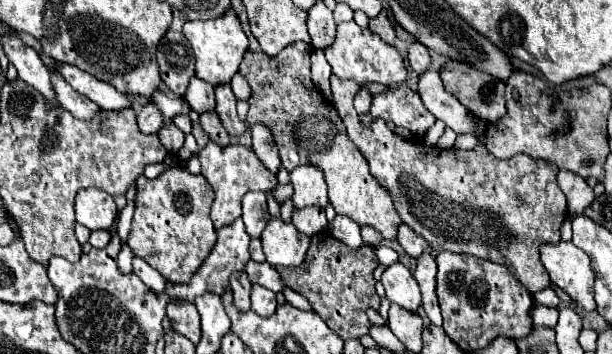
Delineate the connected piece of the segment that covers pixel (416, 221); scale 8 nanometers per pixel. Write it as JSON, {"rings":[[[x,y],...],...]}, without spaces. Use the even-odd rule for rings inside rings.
{"rings":[[[332,76],[330,82],[332,104],[338,110],[348,136],[368,160],[370,172],[378,184],[390,192],[396,212],[410,230],[422,236],[436,254],[444,250],[454,254],[472,254],[506,266],[530,294],[550,286],[550,276],[540,262],[538,246],[544,242],[560,242],[558,230],[566,220],[566,198],[556,184],[556,164],[532,160],[526,154],[516,154],[510,160],[498,160],[486,152],[482,142],[472,150],[444,150],[428,146],[422,140],[404,140],[380,118],[372,124],[362,124],[352,104],[356,92],[362,88],[358,82],[342,80],[338,76]],[[464,214],[468,214],[468,220],[470,214],[490,214],[490,218],[498,216],[502,230],[496,232],[490,228],[486,234],[482,232],[482,236],[478,236],[478,230],[474,230],[478,218],[466,222],[462,218]]]}

